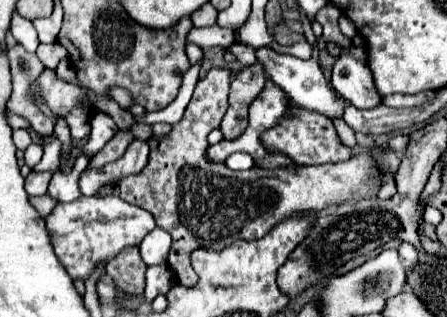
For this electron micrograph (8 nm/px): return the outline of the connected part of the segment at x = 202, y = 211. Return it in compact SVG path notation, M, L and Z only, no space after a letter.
M212 68L196 86L194 96L182 116L180 122L174 124L168 136L162 138L150 138L150 160L146 168L140 174L126 176L120 180L118 196L134 206L140 206L148 210L156 218L156 226L166 230L172 236L172 250L168 256L170 268L176 272L176 278L184 286L194 286L198 276L190 266L190 254L196 248L210 248L220 250L234 240L254 240L262 238L270 228L274 228L280 220L302 214L302 212L324 212L332 204L342 204L350 200L354 194L372 194L378 192L378 172L374 168L374 162L380 158L378 150L364 150L356 154L354 158L338 164L322 164L322 166L288 166L288 168L274 168L274 170L248 170L248 172L234 172L228 170L224 164L208 164L206 160L206 148L208 140L206 136L220 126L226 108L228 108L228 90L230 90L230 68Z

